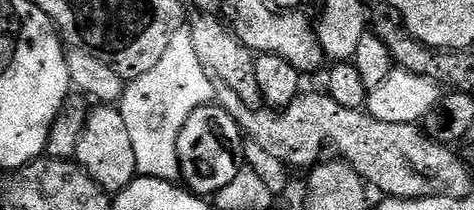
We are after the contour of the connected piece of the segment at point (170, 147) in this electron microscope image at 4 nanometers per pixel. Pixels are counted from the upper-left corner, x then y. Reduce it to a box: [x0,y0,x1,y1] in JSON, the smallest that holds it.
[119,31,215,182]

